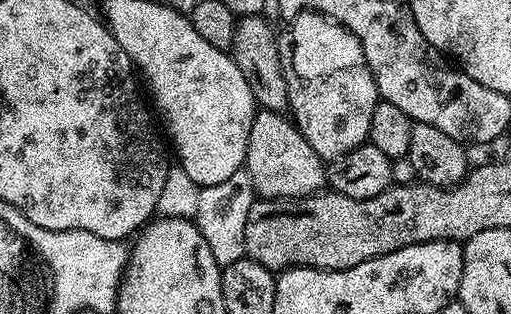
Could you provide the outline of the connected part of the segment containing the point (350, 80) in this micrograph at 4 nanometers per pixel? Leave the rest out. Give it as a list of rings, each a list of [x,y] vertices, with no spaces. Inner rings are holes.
[[[290,63],[285,64],[284,74],[288,80],[288,109],[291,120],[295,121],[296,128],[300,130],[306,143],[314,147],[321,161],[337,161],[342,155],[354,151],[368,141],[370,119],[374,119],[374,109],[382,98],[374,83],[374,75],[367,65],[334,71],[334,75],[323,77],[320,81],[304,81]]]

